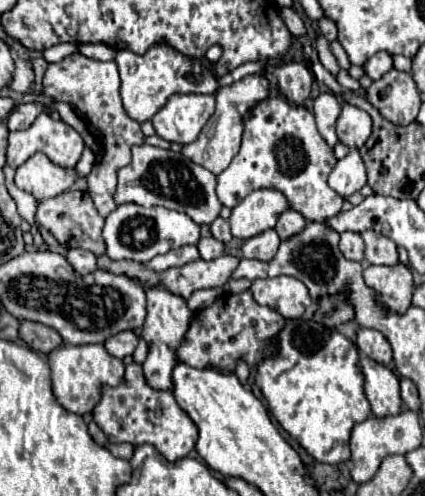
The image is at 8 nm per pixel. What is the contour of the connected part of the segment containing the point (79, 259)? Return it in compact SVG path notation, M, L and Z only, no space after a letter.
M68 249L66 259L70 261L70 265L74 267L74 271L78 275L88 275L88 273L94 273L98 269L96 255L90 251L84 251L84 249Z

